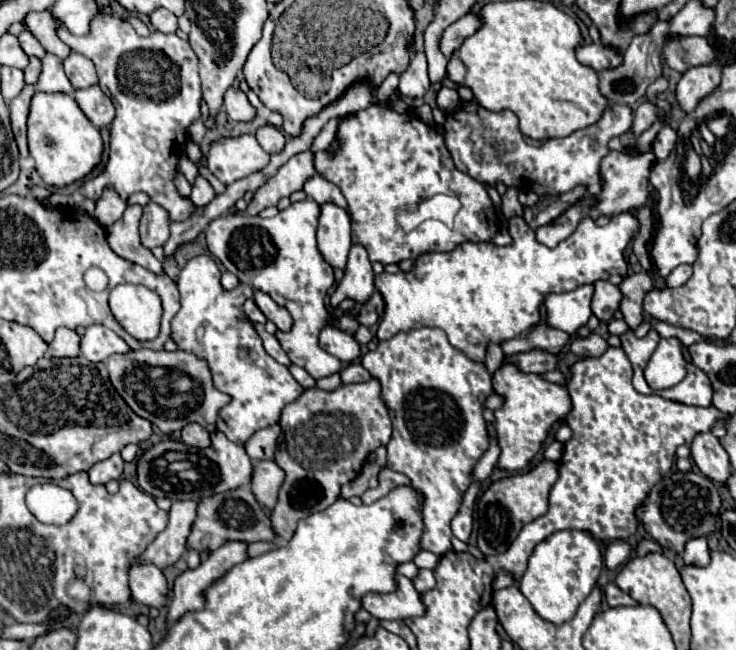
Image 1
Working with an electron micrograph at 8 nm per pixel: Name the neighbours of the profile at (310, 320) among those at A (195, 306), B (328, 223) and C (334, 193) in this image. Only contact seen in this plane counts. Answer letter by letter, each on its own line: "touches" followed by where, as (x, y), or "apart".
A: touches (217, 261)
B: touches (317, 240)
C: touches (314, 200)

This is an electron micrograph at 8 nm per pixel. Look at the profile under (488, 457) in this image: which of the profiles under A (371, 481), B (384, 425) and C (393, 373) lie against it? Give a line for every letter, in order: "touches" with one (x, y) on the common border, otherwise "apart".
A: apart
B: apart
C: touches (478, 461)

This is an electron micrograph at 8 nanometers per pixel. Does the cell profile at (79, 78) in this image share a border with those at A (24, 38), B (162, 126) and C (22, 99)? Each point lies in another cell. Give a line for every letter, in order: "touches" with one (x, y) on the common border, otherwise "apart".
A: apart
B: touches (90, 60)
C: apart

